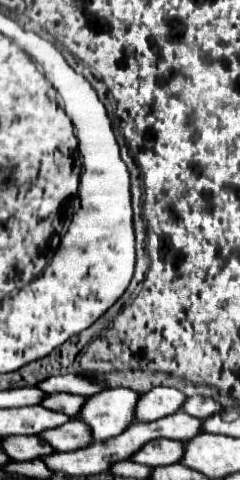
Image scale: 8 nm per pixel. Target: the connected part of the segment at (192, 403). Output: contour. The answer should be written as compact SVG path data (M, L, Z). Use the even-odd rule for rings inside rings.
M189 397L183 405L185 413L189 413L193 417L199 417L199 419L203 419L211 413L219 413L219 409L223 409L223 407L213 397Z

